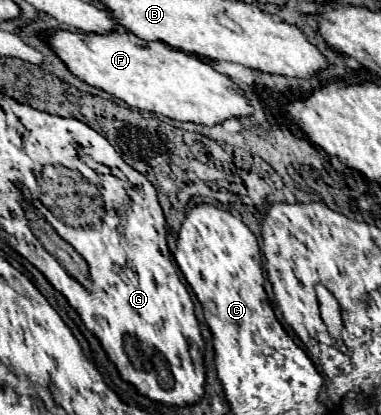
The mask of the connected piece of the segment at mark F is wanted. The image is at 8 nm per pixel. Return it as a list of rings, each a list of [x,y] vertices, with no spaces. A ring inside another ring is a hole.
[[[56,30],[48,42],[80,80],[106,90],[132,108],[206,126],[222,124],[226,118],[246,118],[254,114],[246,94],[226,74],[214,70],[198,56],[178,52],[168,44],[146,42],[124,30],[106,36]]]

